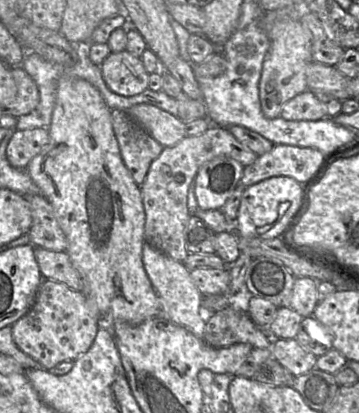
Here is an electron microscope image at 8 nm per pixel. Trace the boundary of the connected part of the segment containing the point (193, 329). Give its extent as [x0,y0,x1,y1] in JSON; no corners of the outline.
[142,242,206,339]

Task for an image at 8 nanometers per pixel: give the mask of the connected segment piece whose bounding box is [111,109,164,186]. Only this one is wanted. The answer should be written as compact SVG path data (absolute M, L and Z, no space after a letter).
M111 109L111 120L122 160L133 180L140 186L146 178L151 163L160 155L164 146L126 111Z

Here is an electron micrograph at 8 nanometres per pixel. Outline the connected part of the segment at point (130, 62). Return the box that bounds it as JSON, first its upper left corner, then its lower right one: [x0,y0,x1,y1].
[100,50,150,96]

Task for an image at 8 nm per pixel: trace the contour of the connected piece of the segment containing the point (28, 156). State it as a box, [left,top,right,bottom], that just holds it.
[6,127,48,170]

